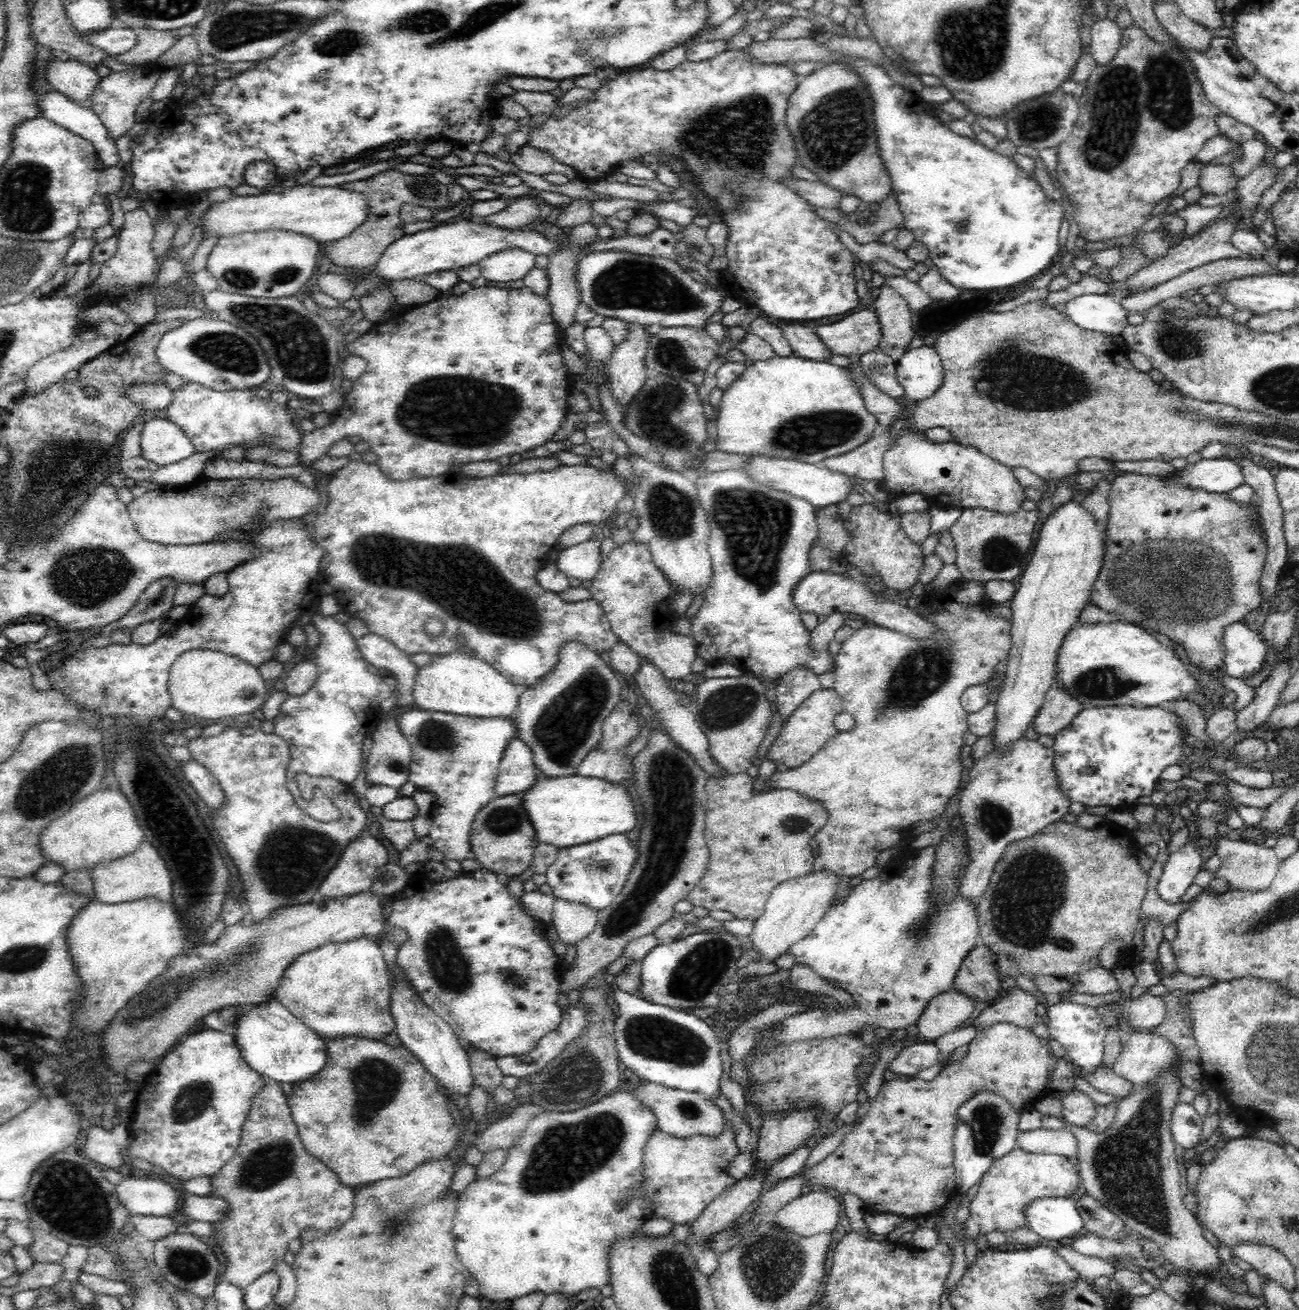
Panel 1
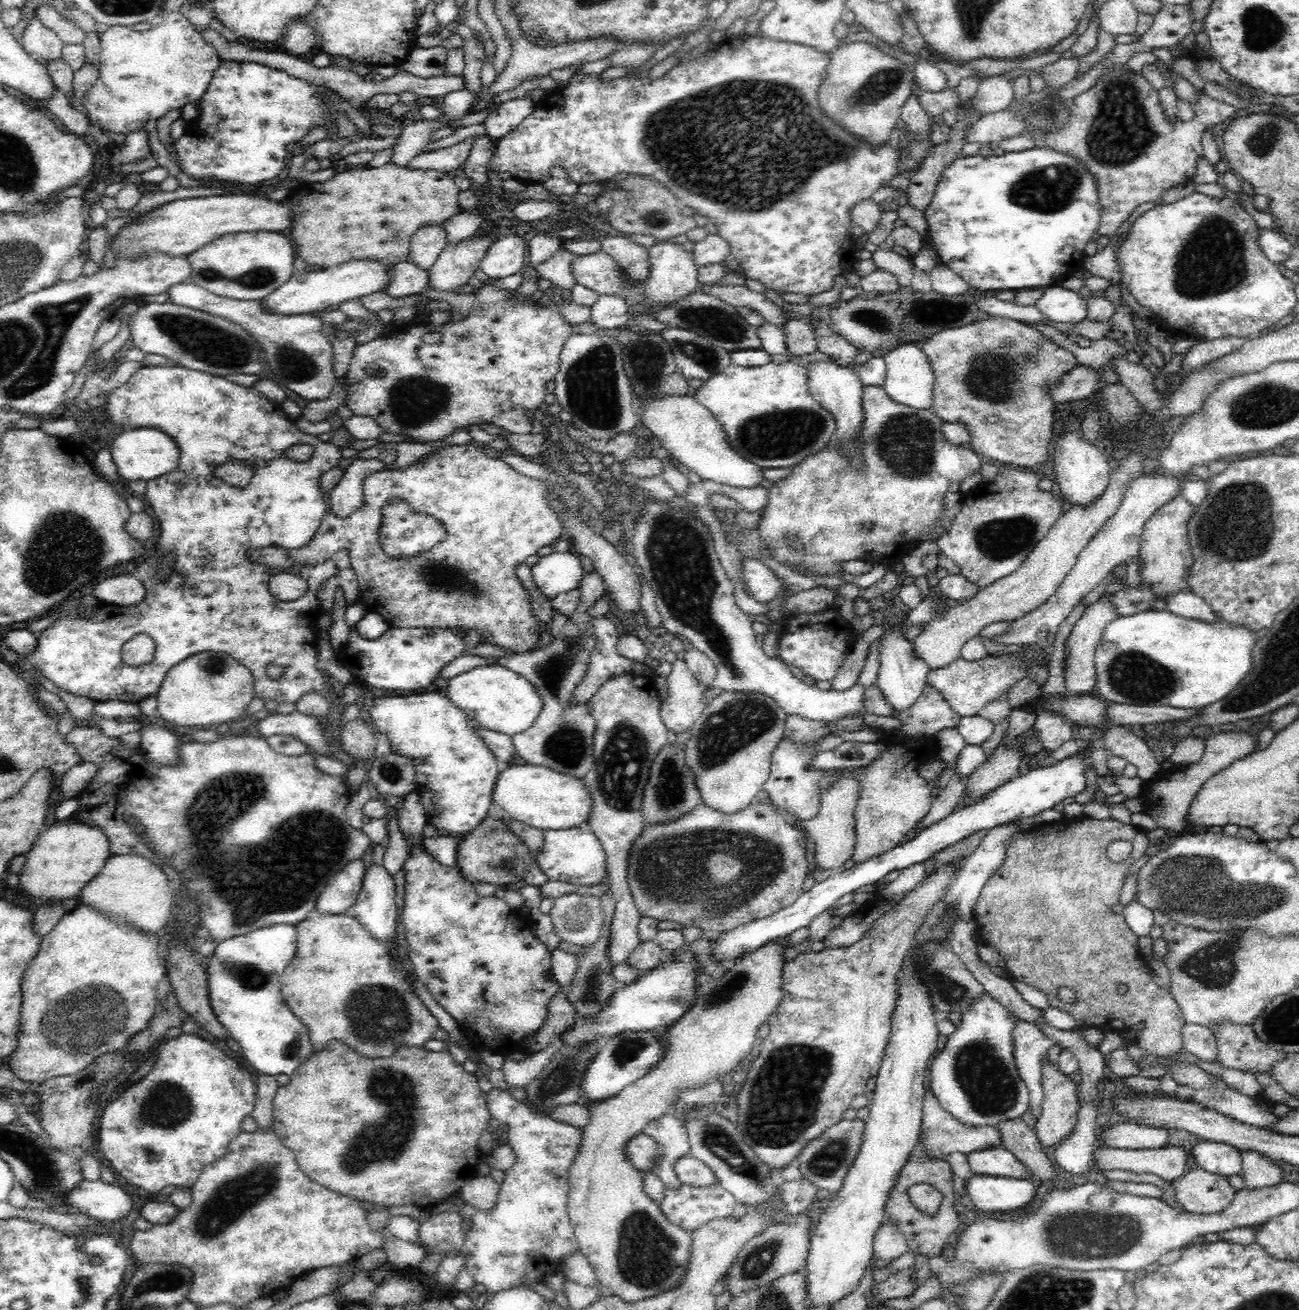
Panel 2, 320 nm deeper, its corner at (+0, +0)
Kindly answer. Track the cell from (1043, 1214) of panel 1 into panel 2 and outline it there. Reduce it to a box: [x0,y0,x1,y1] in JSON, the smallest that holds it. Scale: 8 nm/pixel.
[964,1174,1036,1214]

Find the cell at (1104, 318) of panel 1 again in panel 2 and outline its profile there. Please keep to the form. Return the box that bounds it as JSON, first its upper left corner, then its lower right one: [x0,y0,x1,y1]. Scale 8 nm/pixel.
[1034,286,1086,326]

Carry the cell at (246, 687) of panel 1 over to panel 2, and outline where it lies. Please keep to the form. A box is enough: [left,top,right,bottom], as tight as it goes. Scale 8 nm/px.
[157,652,255,728]

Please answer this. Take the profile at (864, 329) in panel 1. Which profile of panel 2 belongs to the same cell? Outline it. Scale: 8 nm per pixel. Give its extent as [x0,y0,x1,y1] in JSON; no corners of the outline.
[783,319,817,357]

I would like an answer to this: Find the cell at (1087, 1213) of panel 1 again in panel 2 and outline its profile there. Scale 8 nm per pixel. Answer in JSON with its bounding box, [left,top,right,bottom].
[996,1117,1054,1181]

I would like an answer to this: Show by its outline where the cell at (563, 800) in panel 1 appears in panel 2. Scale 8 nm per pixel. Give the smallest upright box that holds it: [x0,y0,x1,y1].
[492,765,592,832]

